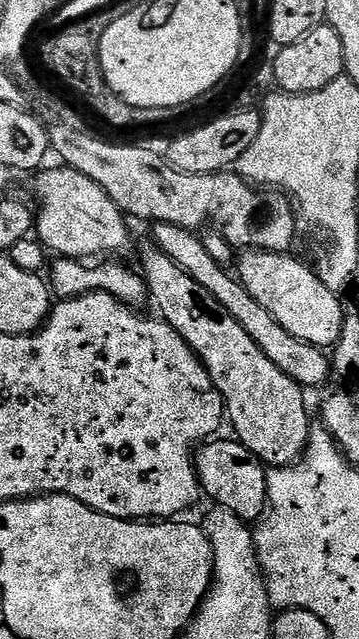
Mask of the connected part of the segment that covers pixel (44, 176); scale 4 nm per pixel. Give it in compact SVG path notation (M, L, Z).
M58 165L48 166L38 172L35 187L39 190L39 207L37 206L37 238L48 252L64 259L91 261L94 255L119 255L131 247L131 231L127 228L128 220L122 211L97 181L89 181L85 173L77 173L72 167Z

